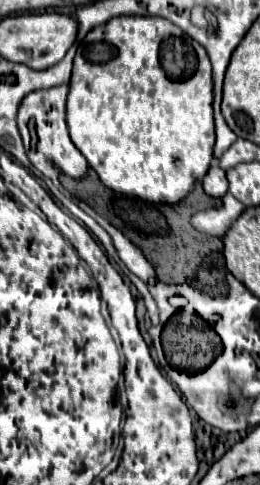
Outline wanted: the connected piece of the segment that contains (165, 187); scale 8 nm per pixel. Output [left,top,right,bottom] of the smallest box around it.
[67,16,215,204]

